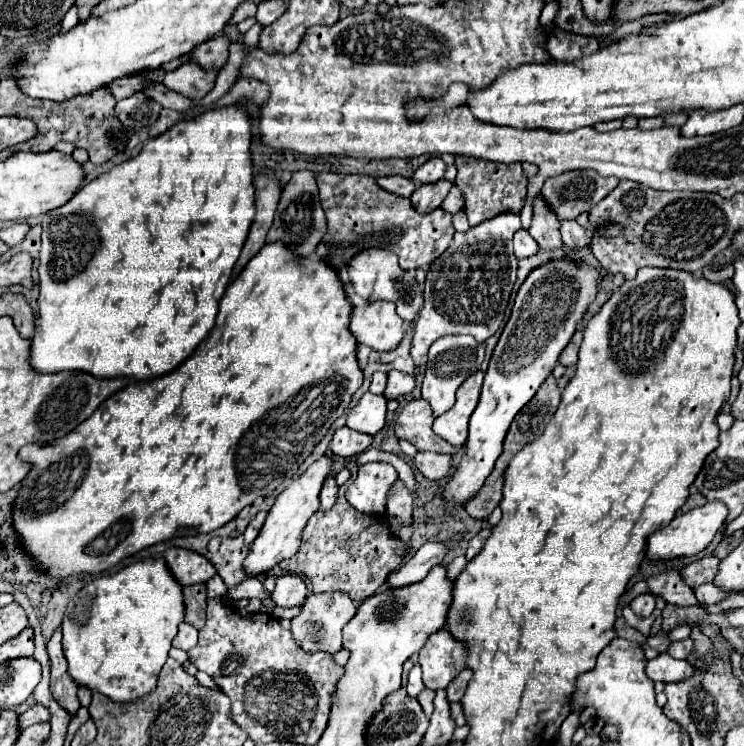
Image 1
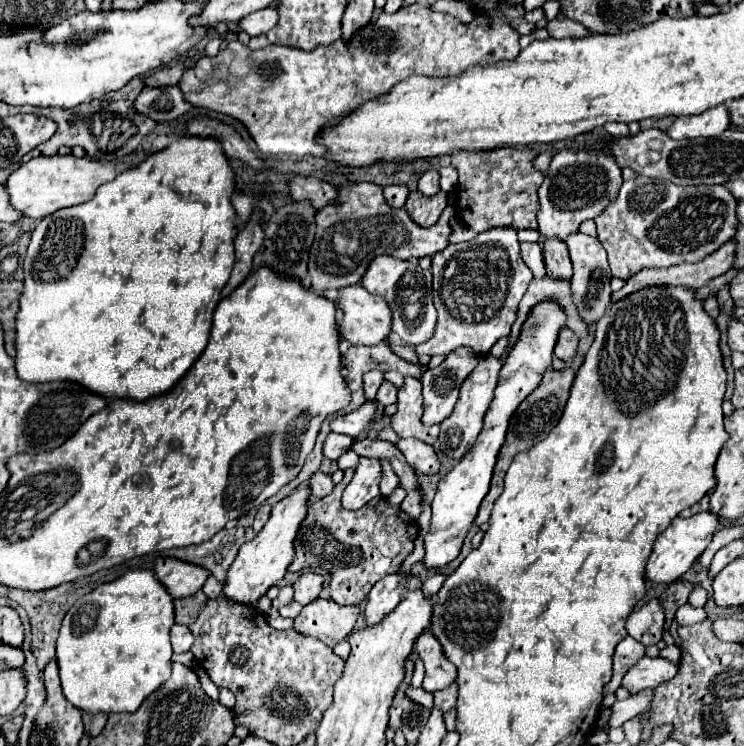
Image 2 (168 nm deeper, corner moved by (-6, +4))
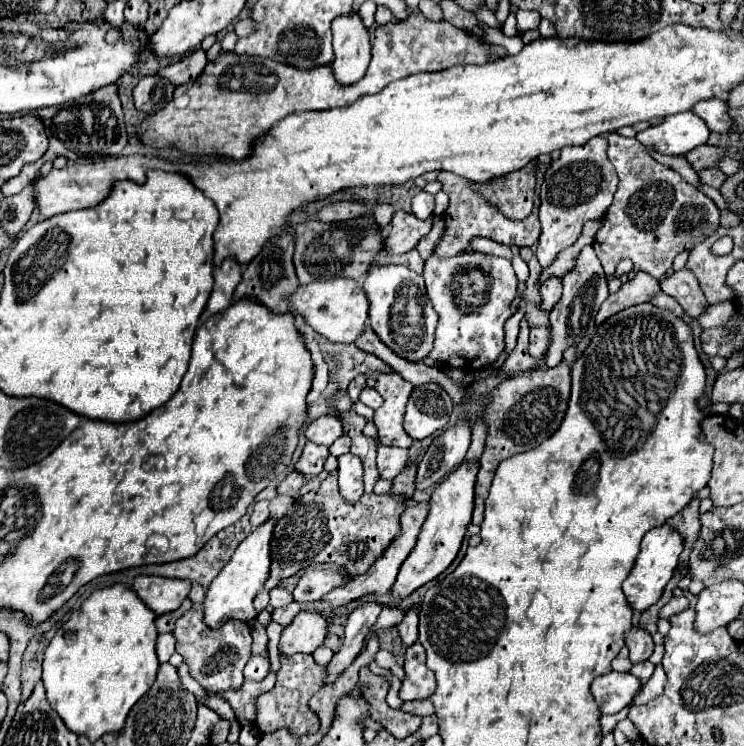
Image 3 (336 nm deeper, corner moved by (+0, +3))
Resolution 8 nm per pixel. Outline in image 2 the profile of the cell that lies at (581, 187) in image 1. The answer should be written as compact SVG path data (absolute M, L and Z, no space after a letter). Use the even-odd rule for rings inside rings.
M560 150L554 154L542 186L538 188L540 212L538 232L546 238L566 240L566 236L578 232L584 220L594 220L602 214L606 204L614 202L618 188L622 186L622 172L610 152L572 152Z

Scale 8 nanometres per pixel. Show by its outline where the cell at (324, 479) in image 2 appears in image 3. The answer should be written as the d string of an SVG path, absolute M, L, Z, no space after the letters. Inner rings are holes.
M292 471L286 475L286 479L278 485L278 493L284 493L284 495L298 495L302 485L306 483L306 477L298 471Z

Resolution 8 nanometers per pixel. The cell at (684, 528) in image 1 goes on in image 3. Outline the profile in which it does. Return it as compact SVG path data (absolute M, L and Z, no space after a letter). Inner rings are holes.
M666 523L660 525L660 527L650 529L644 535L642 549L640 549L640 555L636 559L636 565L634 565L634 569L630 571L628 579L622 585L632 609L646 611L650 605L654 605L662 597L664 587L674 577L674 571L678 567L678 559L680 559L682 551L684 551L684 537L676 529L668 527Z

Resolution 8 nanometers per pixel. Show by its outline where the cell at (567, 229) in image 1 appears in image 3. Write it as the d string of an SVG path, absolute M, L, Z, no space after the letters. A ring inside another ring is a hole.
M586 245L578 253L578 257L574 261L574 267L562 277L562 281L564 281L562 299L554 305L554 309L550 313L552 341L550 341L550 349L546 353L546 367L556 367L562 361L564 349L568 349L570 345L576 345L580 339L594 333L594 329L596 329L596 323L594 323L596 313L598 313L602 301L610 295L608 285L606 285L604 269L602 269L592 245Z

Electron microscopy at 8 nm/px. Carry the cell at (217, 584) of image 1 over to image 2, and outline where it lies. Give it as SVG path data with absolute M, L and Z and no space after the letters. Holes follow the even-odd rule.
M208 576L208 580L202 586L202 592L208 598L218 598L222 594L222 584L218 584L218 580L214 580L214 576Z

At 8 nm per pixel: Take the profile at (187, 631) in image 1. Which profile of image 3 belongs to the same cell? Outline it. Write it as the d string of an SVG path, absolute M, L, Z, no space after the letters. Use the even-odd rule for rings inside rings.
M162 633L158 635L158 645L156 645L156 653L160 663L166 663L176 651L176 637L174 633Z

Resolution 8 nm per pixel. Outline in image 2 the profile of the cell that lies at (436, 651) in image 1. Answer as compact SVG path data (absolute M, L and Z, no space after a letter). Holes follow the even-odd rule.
M430 630L422 632L420 640L416 640L416 654L420 656L420 660L426 666L426 676L424 676L424 682L422 682L422 688L426 692L442 690L456 680L454 664L450 664L444 658L442 646Z

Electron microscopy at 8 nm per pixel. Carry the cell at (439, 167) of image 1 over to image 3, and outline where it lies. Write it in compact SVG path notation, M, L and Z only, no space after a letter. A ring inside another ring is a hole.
M420 191L414 199L412 199L412 213L420 219L426 219L430 217L434 211L434 195L426 193L426 191Z

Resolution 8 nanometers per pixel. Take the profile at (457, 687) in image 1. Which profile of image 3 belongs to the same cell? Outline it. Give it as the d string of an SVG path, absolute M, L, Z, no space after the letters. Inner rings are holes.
M420 699L420 701L408 701L402 705L402 711L406 713L412 713L412 715L420 715L420 717L426 717L426 715L434 715L436 709L434 709L434 703L430 699Z

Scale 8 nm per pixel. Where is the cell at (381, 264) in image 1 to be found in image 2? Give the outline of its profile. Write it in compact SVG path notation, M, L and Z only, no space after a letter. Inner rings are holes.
M376 256L360 284L368 292L382 296L390 304L392 334L396 334L404 344L418 346L434 336L438 314L432 304L432 276L404 276L406 270L416 270L416 266L412 266L408 260L398 260L394 256Z

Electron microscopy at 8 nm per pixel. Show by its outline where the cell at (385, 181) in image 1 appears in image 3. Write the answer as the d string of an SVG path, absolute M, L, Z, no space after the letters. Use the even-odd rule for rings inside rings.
M378 203L374 205L374 219L380 225L380 229L386 229L390 225L390 219L394 215L394 207L388 203Z

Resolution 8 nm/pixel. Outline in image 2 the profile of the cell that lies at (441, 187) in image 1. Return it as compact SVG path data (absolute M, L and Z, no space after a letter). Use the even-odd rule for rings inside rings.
M410 192L408 200L406 200L406 212L408 216L424 228L430 228L438 222L442 210L446 208L446 192L438 192L432 198L422 196L420 192Z

